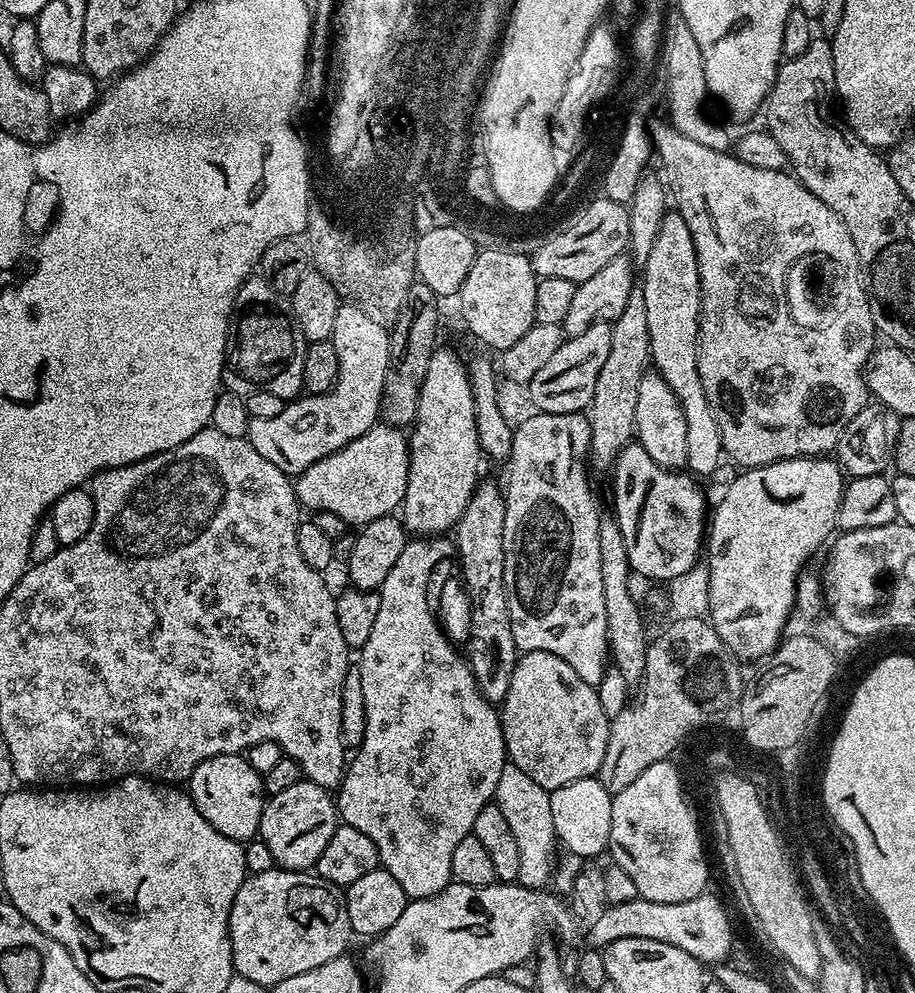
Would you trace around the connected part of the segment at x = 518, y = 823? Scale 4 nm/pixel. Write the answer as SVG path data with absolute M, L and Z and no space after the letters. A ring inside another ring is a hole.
M510 762L505 763L502 775L498 778L494 803L502 810L502 815L510 826L510 834L514 834L514 842L518 842L518 882L527 888L547 889L548 879L552 876L552 854L558 846L558 841L554 830L554 818L550 814L548 793L549 789L538 786L538 782L530 778L530 774L518 770L518 766Z

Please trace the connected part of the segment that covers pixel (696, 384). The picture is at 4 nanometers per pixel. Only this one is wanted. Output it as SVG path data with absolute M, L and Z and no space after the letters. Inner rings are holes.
M668 210L665 213L642 270L650 360L670 390L674 390L674 398L678 398L682 406L682 414L686 418L687 471L703 478L719 466L724 447L722 434L718 434L718 422L714 422L714 412L710 410L706 392L702 390L702 378L698 378L700 275L694 238L690 238L690 226L686 226L686 218L682 218L680 212Z

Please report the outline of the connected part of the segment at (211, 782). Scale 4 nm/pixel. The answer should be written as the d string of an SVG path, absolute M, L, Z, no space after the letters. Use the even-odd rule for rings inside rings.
M243 755L215 756L202 762L194 770L191 780L187 781L186 788L198 814L202 814L202 818L206 818L206 822L210 822L218 834L247 842L259 833L266 803L264 782Z

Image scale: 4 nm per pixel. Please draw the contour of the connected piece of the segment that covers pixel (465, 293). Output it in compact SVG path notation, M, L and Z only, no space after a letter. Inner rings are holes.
M492 248L477 251L474 266L470 266L470 274L466 274L466 282L462 282L458 293L460 316L465 326L488 348L503 350L514 346L514 342L536 323L534 290L537 279L528 256Z

